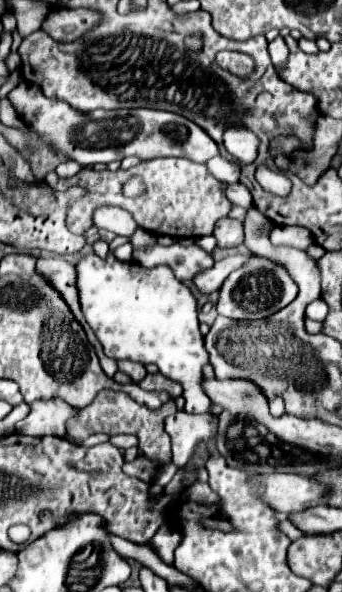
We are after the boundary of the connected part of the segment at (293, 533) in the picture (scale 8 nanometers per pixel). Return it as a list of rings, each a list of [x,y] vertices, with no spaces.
[[[276,512],[275,517],[279,521],[278,528],[284,532],[291,541],[297,540],[299,537],[306,535],[306,533],[299,531],[292,523],[289,521],[288,514],[282,512]]]

